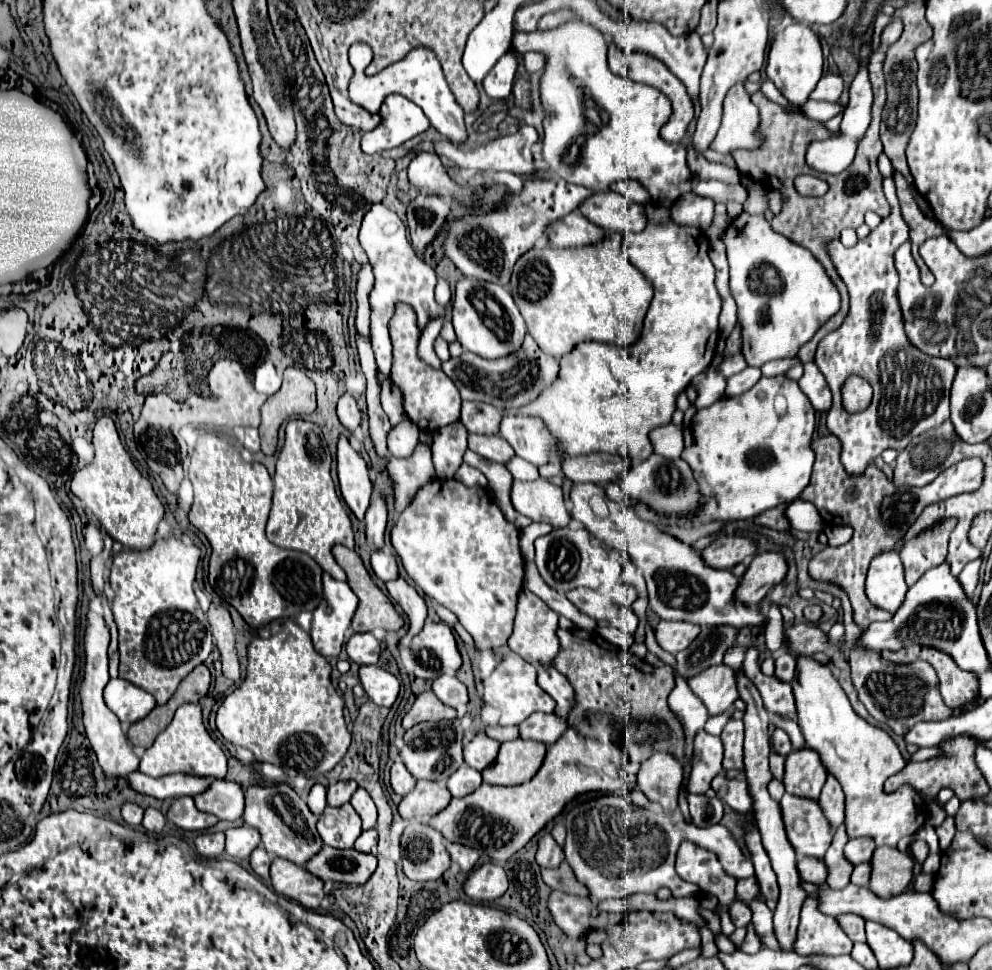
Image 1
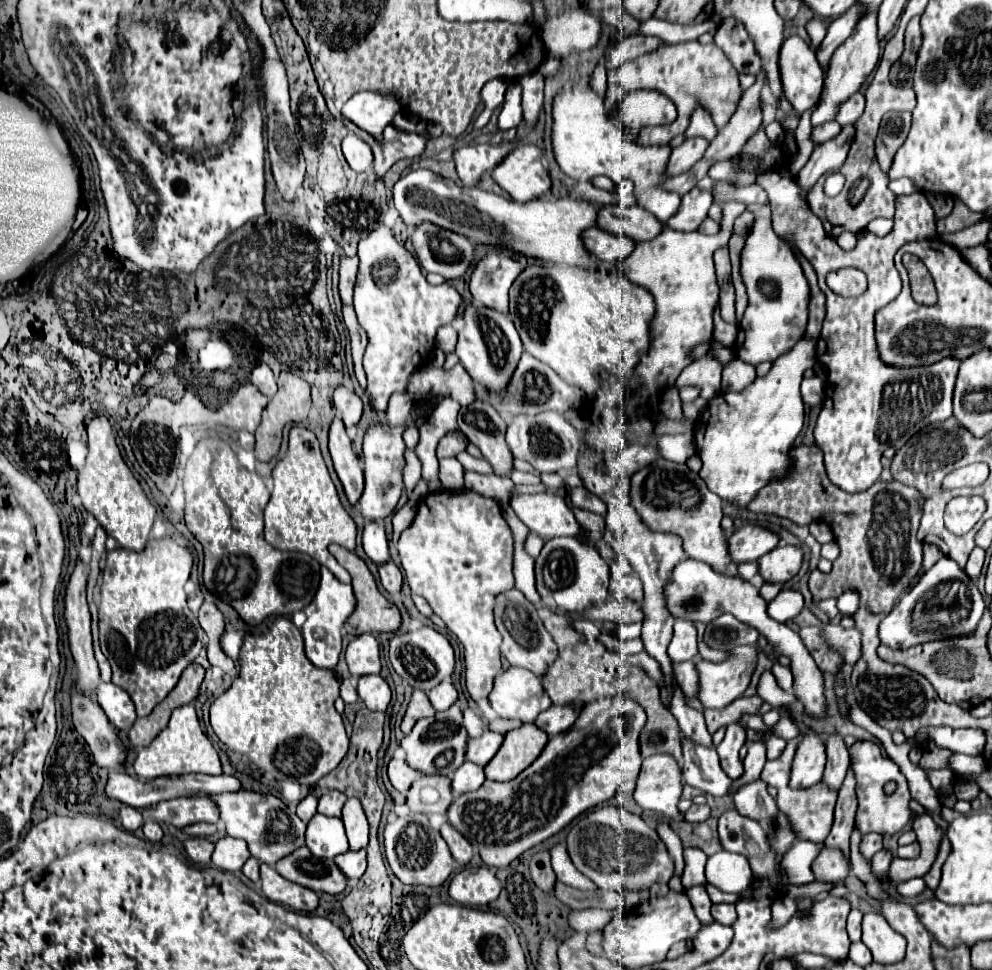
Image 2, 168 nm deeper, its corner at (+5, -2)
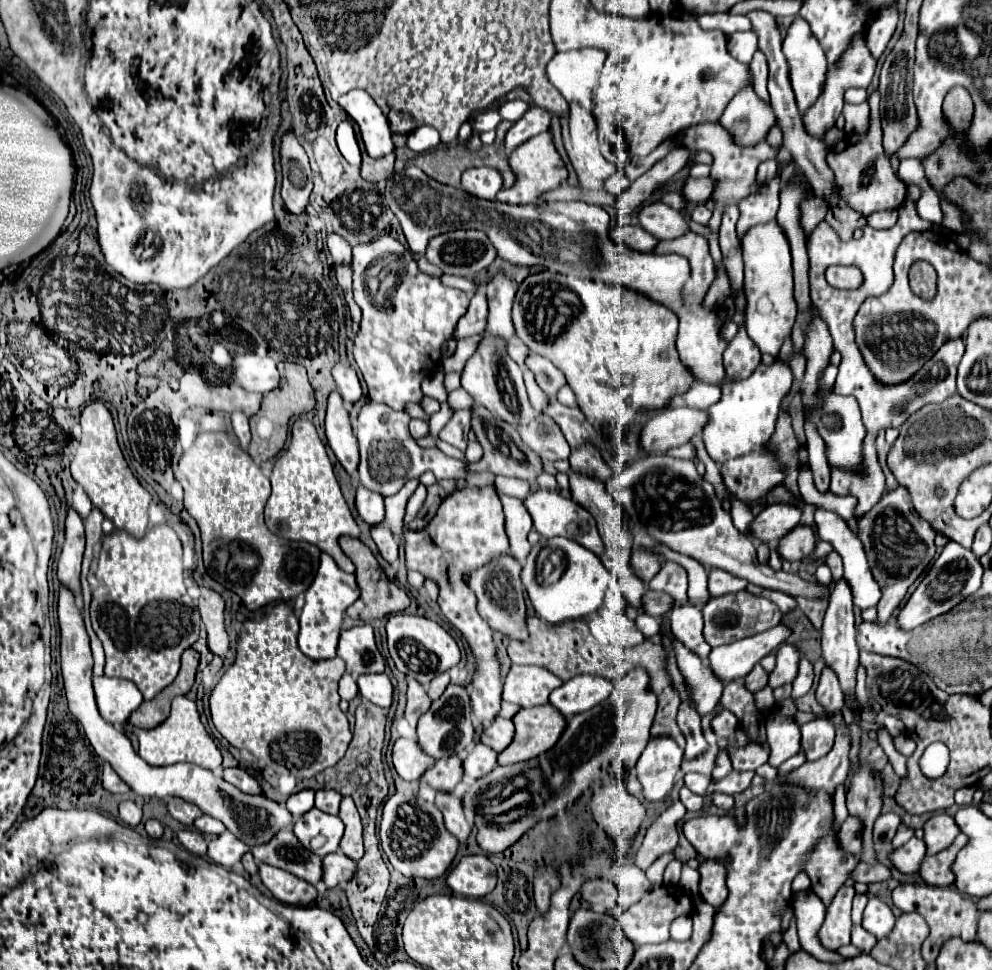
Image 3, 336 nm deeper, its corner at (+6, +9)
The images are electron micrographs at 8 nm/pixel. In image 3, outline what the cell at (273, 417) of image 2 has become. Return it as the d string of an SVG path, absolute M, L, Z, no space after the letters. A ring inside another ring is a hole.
M284 361L278 365L280 369L280 385L264 395L262 407L260 411L250 419L250 429L252 429L252 443L250 443L250 453L258 455L260 459L270 459L274 457L286 441L286 433L288 433L288 421L292 415L302 415L314 409L314 391L310 387L310 381L306 377L306 369L302 365Z

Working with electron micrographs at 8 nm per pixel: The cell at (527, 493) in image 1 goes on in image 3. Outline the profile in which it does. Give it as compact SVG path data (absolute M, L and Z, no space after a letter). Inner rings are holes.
M536 489L532 491L526 499L524 505L528 509L528 513L532 515L534 521L534 529L544 535L544 537L556 537L556 535L564 535L568 539L578 541L580 545L584 545L586 549L594 551L596 555L604 553L604 543L600 541L598 529L596 529L596 521L592 521L592 515L586 509L580 509L580 505L576 505L572 499L564 499L558 491L548 491L548 489Z

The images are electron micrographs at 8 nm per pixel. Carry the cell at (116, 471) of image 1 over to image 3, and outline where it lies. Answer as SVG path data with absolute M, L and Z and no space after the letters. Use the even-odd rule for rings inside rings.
M92 401L84 407L80 425L82 425L80 445L70 463L72 477L84 487L92 505L98 507L104 513L104 517L108 517L116 525L116 529L128 531L136 539L144 537L146 527L148 527L148 505L150 505L152 497L140 485L140 481L134 477L134 473L130 471L130 467L120 451L110 411L104 407L104 403Z

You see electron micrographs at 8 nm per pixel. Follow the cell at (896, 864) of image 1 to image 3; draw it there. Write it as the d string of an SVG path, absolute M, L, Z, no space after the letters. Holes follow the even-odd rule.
M934 813L936 817L930 817L924 823L924 843L926 843L926 855L940 853L948 845L952 845L954 837L960 833L954 819L948 813Z

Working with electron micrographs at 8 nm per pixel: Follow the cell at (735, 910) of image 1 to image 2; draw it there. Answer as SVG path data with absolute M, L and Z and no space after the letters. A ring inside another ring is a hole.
M713 904L711 916L713 916L717 922L721 922L721 924L731 926L733 920L737 918L737 912L735 912L733 904Z

